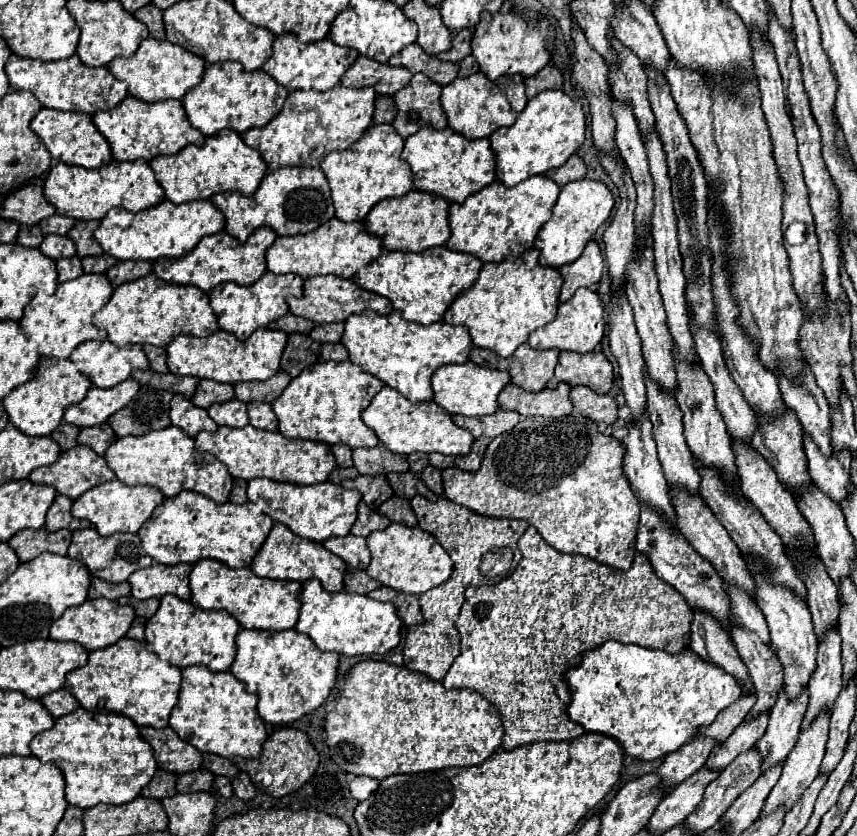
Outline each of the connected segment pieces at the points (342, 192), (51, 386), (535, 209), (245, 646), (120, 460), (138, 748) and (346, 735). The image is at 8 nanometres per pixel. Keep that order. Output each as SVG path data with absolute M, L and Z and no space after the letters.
M371 125L349 149L333 151L321 161L319 169L329 181L335 217L339 221L363 221L381 199L403 197L413 189L413 173L401 159L401 151L403 139L391 125Z
M43 359L39 363L39 369L35 377L19 387L15 387L5 399L3 407L9 415L9 421L25 435L31 437L41 437L41 435L51 435L51 431L61 423L63 413L69 405L79 403L87 391L91 389L91 381L79 373L69 359Z
M545 175L529 177L515 187L505 187L501 181L493 181L479 193L467 197L465 203L449 205L451 237L445 247L475 255L483 263L499 263L507 257L517 257L533 247L539 227L551 217L551 207L555 205L559 191L561 189Z
M241 629L235 641L237 657L231 673L245 683L249 693L259 697L257 711L265 723L287 725L297 721L301 715L317 709L335 685L339 655L315 649L313 641L303 633L295 633L293 629L279 633Z
M167 427L161 431L149 431L141 437L121 437L105 451L105 461L115 477L127 485L151 485L163 493L163 497L175 497L179 491L197 491L215 503L229 499L233 479L227 467L211 453L195 449L193 437L187 433Z
M79 707L77 711L59 717L53 729L39 733L29 747L33 757L37 757L43 763L53 761L61 769L65 777L65 799L69 805L75 805L79 809L89 809L99 803L107 803L107 805L129 803L141 793L141 789L147 785L147 781L151 781L151 777L157 771L151 747L147 747L147 743L139 737L135 725L131 725L127 717L117 713L93 713Z
M371 659L359 661L349 671L335 709L325 717L325 731L331 759L343 771L379 781L397 773L425 773L447 767L479 765L501 745L503 739L501 715L483 695L469 689L447 691L441 681L433 681L423 673Z

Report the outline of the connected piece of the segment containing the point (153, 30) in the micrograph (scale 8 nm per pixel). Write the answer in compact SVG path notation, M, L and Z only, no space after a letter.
M145 5L143 9L137 9L133 15L141 21L141 23L145 23L147 25L147 29L149 29L149 35L153 37L153 39L165 39L165 29L163 29L163 15L161 15L163 11L161 9L157 9L155 5Z

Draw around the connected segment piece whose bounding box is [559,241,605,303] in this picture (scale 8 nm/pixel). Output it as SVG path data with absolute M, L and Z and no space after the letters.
M589 241L583 255L577 261L573 261L569 265L563 265L559 269L559 273L563 277L563 287L561 287L559 301L561 303L569 301L571 295L579 287L595 287L601 279L603 267L605 267L605 261L603 261L603 255L599 251L599 245L595 241Z

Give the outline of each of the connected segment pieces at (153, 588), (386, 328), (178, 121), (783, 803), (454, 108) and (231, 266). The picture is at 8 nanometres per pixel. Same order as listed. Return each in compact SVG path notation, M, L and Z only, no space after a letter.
M153 563L147 569L135 571L127 581L131 585L131 593L135 599L151 599L163 597L167 593L177 595L183 601L189 601L189 573L193 565L161 565Z
M375 311L351 315L345 321L345 333L341 343L347 347L351 363L355 363L365 373L379 377L385 385L397 389L413 403L431 401L431 375L435 373L435 369L447 363L465 363L473 347L467 327L453 327L443 321L419 325L405 321L395 311L387 315L379 315Z
M125 97L117 107L107 111L97 111L93 115L93 123L107 139L115 161L131 161L145 159L151 161L157 155L171 155L181 151L187 145L201 145L205 141L203 133L199 133L185 115L185 109L179 99L165 99L157 103L145 103L135 97Z
M823 711L819 713L813 723L809 727L803 727L801 733L799 733L799 739L795 743L795 747L791 749L791 755L787 757L785 765L783 765L783 773L781 773L781 779L777 781L777 785L771 789L769 797L767 797L767 803L765 803L765 809L763 813L771 813L775 811L777 807L787 807L791 809L791 805L801 797L801 793L811 785L811 781L819 775L819 765L821 765L821 759L825 755L825 743L827 743L827 737L829 737L829 717L831 717L831 711Z
M475 73L465 79L451 81L451 85L445 85L441 93L441 107L447 115L447 125L467 139L489 137L499 127L509 127L525 109L525 105L527 99L521 75L503 75L497 81L489 83L483 73Z
M257 229L243 245L239 241L235 241L235 237L231 237L229 233L213 233L203 237L197 247L187 253L185 257L179 259L165 259L165 261L157 261L153 263L153 273L167 281L167 283L177 283L177 285L195 285L199 289L203 289L205 293L211 291L213 287L217 287L223 281L233 281L237 285L253 285L265 271L265 251L267 247L275 241L275 233L271 233L271 229Z

